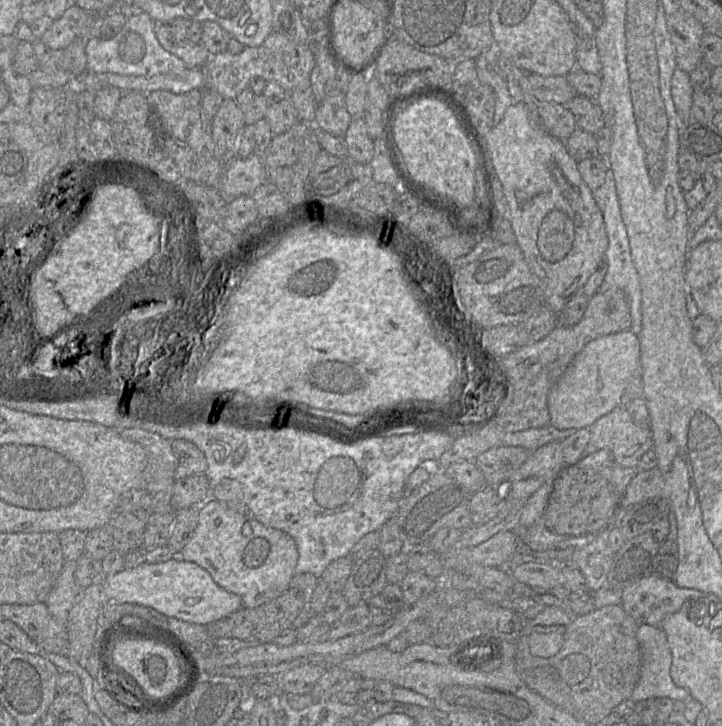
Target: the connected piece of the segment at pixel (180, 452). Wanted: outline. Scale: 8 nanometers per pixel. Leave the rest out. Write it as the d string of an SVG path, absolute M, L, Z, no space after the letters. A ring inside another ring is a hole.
M176 439L171 440L171 448L177 459L175 480L205 473L207 469L206 458L195 444L186 440Z

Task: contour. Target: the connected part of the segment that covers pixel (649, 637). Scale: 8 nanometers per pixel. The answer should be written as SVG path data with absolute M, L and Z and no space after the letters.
M640 624L637 631L642 663L638 682L630 699L634 703L649 698L688 701L689 692L674 684L670 676L672 654L664 631L659 626Z

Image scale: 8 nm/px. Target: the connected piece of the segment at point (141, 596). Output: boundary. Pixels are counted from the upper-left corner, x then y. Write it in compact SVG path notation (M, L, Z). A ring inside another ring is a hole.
M179 556L161 563L144 562L135 568L124 568L111 576L104 576L102 589L107 602L139 604L168 617L203 626L220 620L243 606L240 596L217 585L201 566Z

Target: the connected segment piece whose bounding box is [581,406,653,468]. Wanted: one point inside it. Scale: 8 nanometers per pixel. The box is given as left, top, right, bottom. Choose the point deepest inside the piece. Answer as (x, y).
(616, 431)

